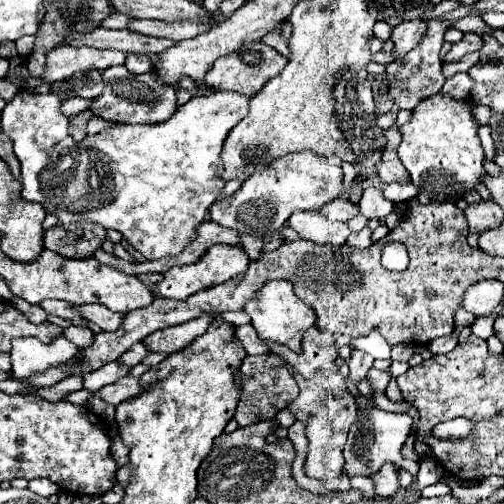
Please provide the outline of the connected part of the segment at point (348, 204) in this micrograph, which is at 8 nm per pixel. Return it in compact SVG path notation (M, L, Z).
M332 199L330 203L326 203L322 207L322 213L326 213L328 217L332 219L338 219L338 221L348 221L352 219L354 215L360 213L358 205L354 205L352 201L346 201L346 199Z

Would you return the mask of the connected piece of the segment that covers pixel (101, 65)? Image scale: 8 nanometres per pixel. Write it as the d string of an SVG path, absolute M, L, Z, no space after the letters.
M56 47L46 55L46 75L42 79L46 83L62 81L74 77L74 73L84 71L104 71L106 67L124 65L126 51L118 49L94 49L94 47Z

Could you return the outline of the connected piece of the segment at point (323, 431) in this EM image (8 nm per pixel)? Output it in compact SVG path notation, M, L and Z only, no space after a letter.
M316 371L310 379L304 379L298 373L292 375L300 387L300 395L294 399L294 403L290 403L288 409L294 413L296 420L306 424L308 439L304 473L316 479L336 479L342 475L342 449L350 425L356 421L358 405L346 387L346 379L338 371Z

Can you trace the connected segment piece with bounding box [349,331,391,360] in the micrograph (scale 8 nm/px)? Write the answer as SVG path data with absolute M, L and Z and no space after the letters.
M373 331L367 337L352 339L349 346L365 351L375 360L391 358L391 346L377 331Z

